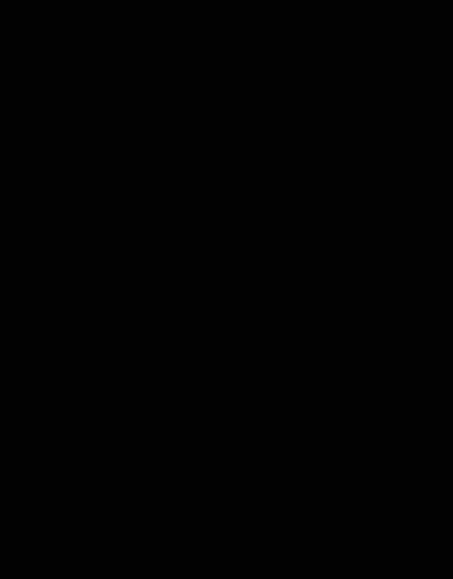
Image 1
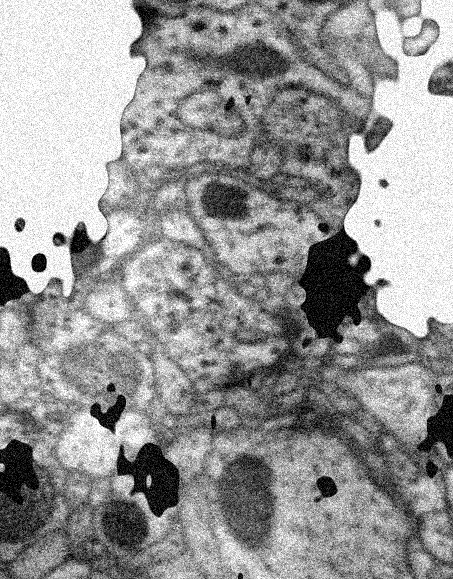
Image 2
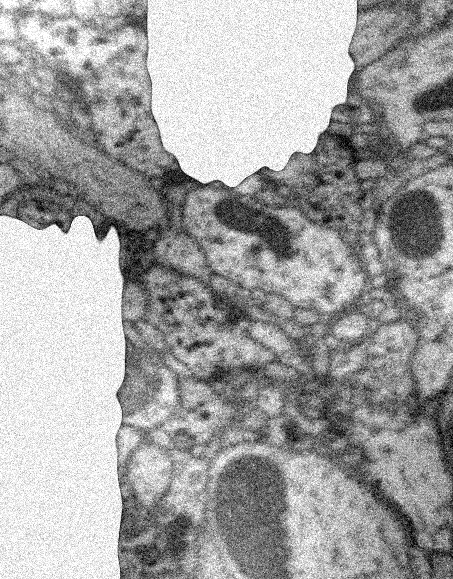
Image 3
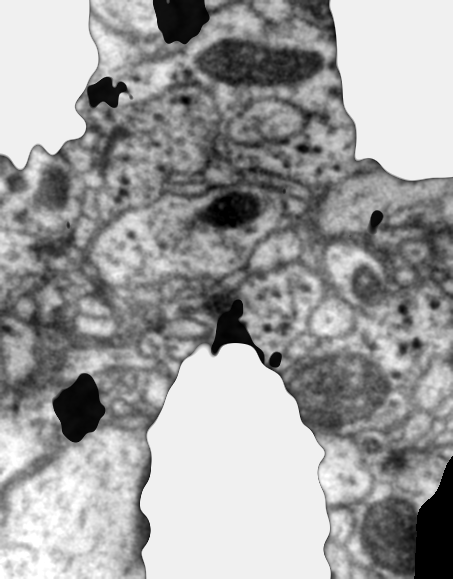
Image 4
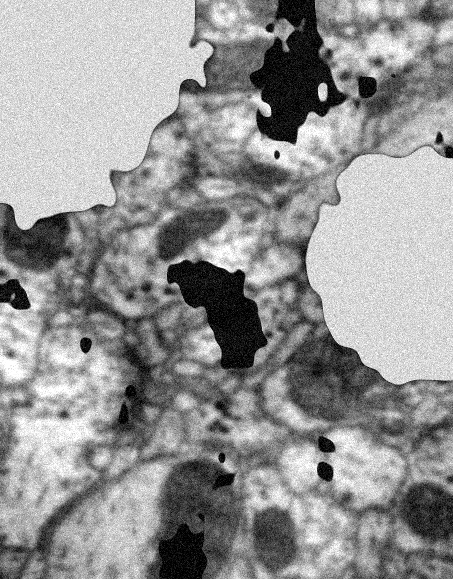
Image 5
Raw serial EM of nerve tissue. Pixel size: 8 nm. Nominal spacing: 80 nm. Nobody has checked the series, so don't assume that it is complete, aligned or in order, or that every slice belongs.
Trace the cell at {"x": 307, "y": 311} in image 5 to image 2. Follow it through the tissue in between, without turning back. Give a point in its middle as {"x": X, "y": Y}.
{"x": 109, "y": 301}

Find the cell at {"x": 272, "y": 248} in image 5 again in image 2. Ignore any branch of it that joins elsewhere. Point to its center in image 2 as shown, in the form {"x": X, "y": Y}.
{"x": 178, "y": 224}

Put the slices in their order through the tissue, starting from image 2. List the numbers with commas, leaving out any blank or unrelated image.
2, 4, 3, 5

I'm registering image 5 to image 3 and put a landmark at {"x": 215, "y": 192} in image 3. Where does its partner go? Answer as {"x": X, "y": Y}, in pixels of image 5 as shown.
{"x": 237, "y": 192}

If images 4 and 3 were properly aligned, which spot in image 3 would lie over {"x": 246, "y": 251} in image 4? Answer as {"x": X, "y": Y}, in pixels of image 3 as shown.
{"x": 213, "y": 248}

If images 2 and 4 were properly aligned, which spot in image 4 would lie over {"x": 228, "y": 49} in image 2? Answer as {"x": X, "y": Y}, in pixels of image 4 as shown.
{"x": 263, "y": 52}

